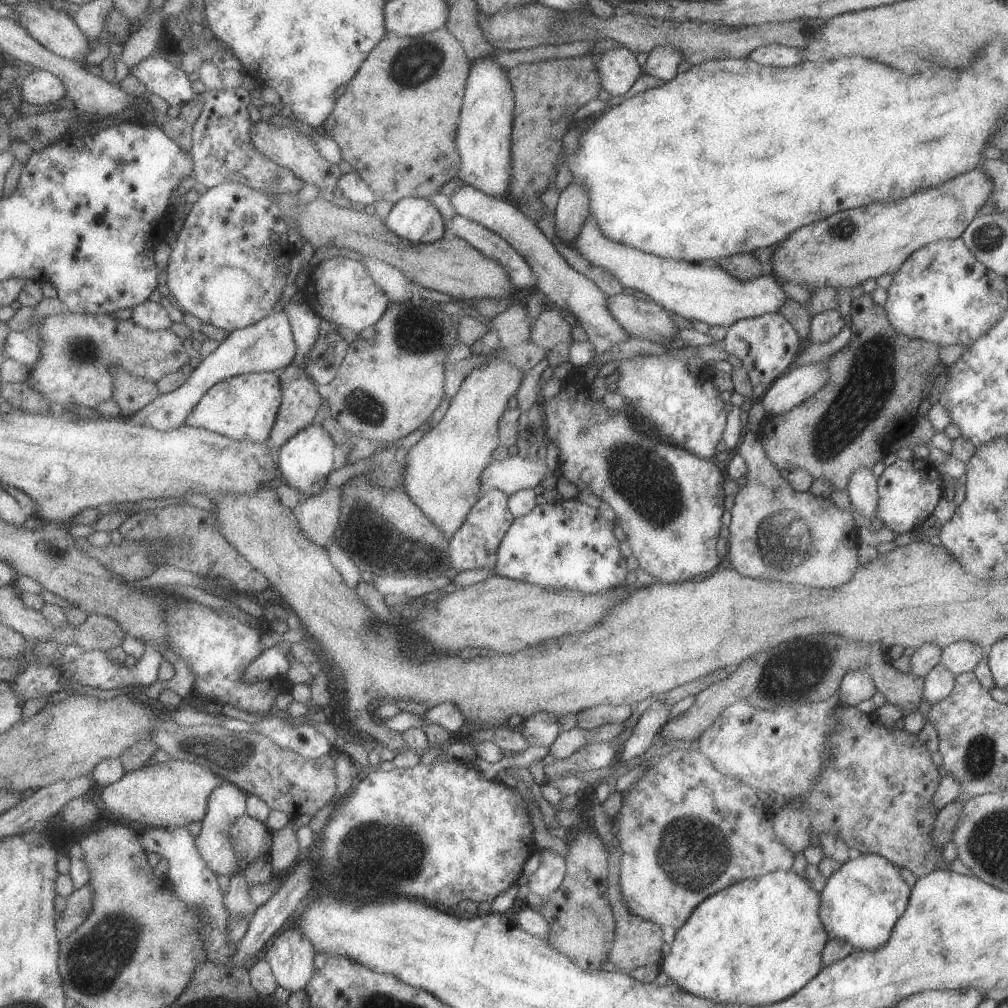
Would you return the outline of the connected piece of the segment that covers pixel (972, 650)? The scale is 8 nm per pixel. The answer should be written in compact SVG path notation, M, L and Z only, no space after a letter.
M959 639L942 648L939 663L945 665L956 677L958 674L973 671L976 664L983 660L987 660L987 656L977 643Z

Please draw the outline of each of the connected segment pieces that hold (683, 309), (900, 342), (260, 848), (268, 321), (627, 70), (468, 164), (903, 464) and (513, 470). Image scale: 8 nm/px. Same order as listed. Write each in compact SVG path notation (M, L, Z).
M591 214L586 216L582 231L571 247L579 251L587 262L614 276L623 287L643 292L668 313L673 312L689 322L699 321L709 326L726 328L741 319L779 313L784 302L789 299L781 289L781 281L768 270L757 278L742 281L732 278L714 261L690 263L655 256L606 237Z
M863 293L858 298L852 297L850 307L851 334L847 344L834 356L827 358L827 384L783 414L765 414L765 424L757 433L765 456L775 468L788 471L794 468L804 469L813 480L827 480L832 490L845 489L853 469L860 466L871 469L885 455L883 436L891 436L891 430L901 428L907 422L911 424L911 420L918 414L921 392L925 382L929 380L929 370L940 361L939 344L899 334L891 326L884 307L875 305L869 293Z
M243 815L233 823L231 836L238 860L247 859L251 864L259 857L271 855L273 832L263 821Z
M285 310L273 311L257 324L230 333L213 354L202 358L199 366L193 370L181 388L159 395L151 404L130 417L129 422L132 425L145 425L162 431L181 428L206 392L218 382L237 375L263 371L278 372L291 366L297 355L298 346L288 314Z
M623 45L600 54L595 67L605 97L625 94L638 76L642 74L635 55Z
M497 55L481 57L470 63L458 132L458 149L462 156L459 177L465 184L492 197L502 197L512 185L512 134L516 107L510 71L499 64Z
M915 458L908 460L895 459L892 464L883 469L876 480L876 485L878 486L878 500L872 516L881 520L882 526L891 531L894 536L917 529L925 517L931 516L932 510L942 497L943 492L942 475L937 472L933 464Z
M521 454L502 461L494 460L481 475L481 494L483 496L490 490L499 489L512 495L523 489L533 489L550 474L558 475L558 472L550 472L544 460L532 461Z

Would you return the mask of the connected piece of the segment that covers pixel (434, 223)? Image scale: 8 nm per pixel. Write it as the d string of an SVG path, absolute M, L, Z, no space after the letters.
M407 197L395 203L385 222L400 237L419 244L437 242L448 231L439 208L423 197Z

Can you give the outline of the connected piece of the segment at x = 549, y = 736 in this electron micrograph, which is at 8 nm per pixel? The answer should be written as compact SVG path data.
M538 712L524 720L522 733L536 747L550 747L562 733L558 716L548 712Z

